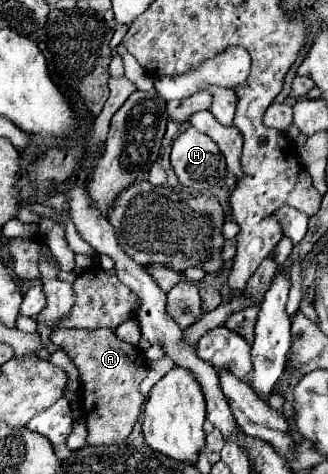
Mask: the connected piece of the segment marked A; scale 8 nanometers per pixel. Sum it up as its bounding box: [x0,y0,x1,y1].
[50,329,146,445]

